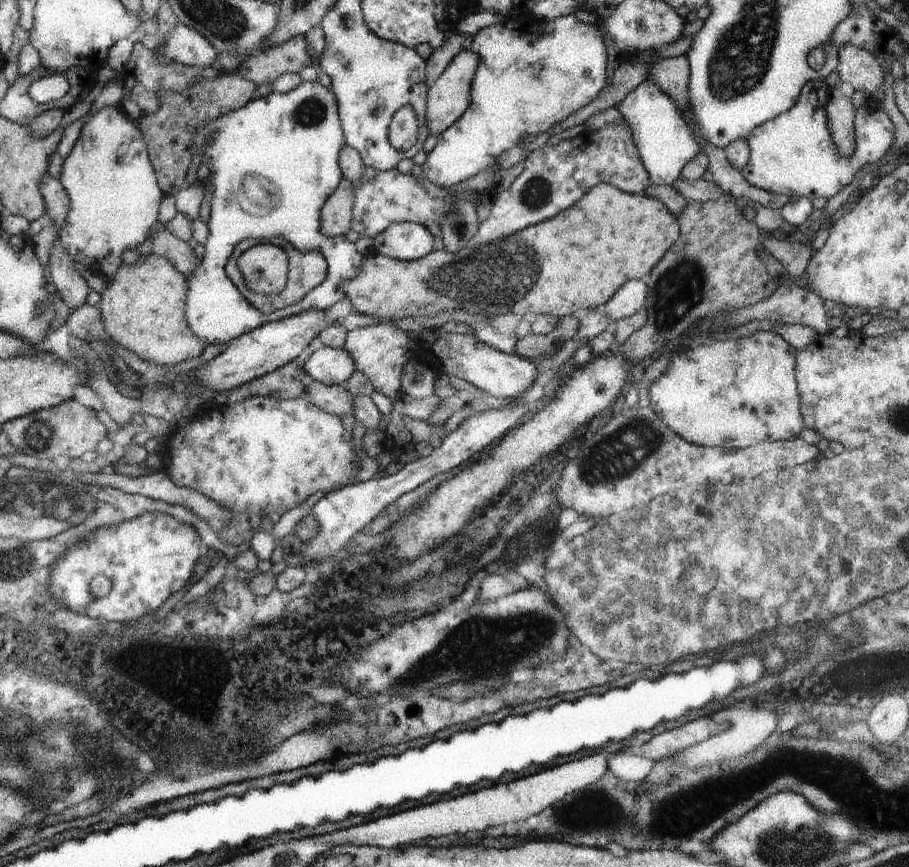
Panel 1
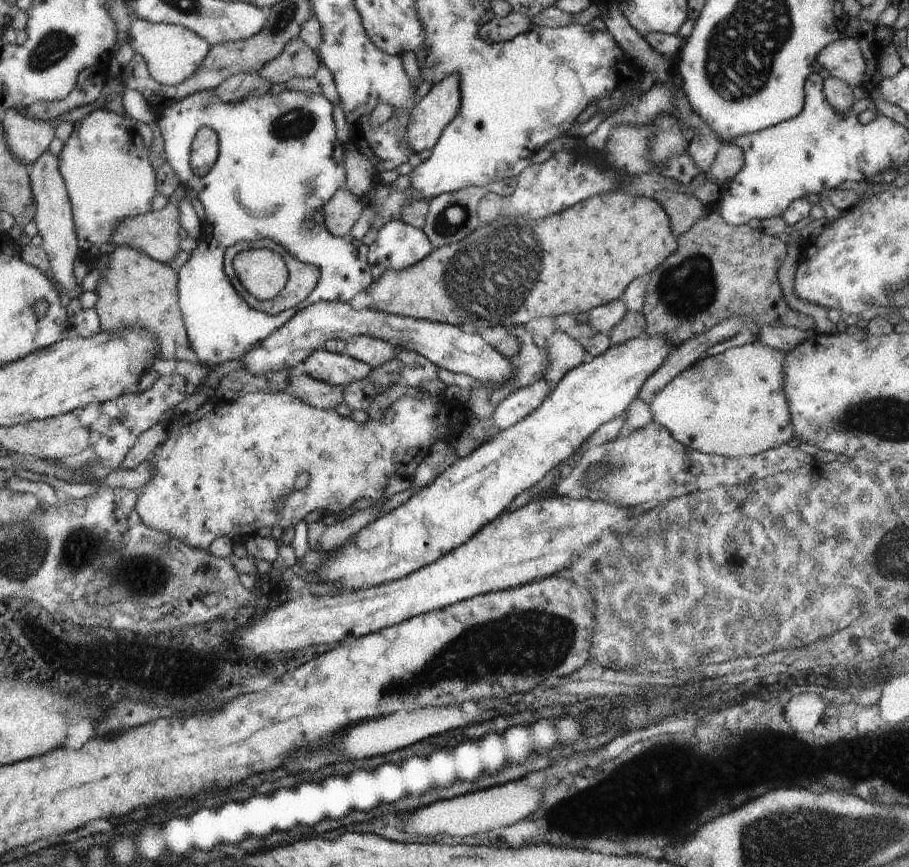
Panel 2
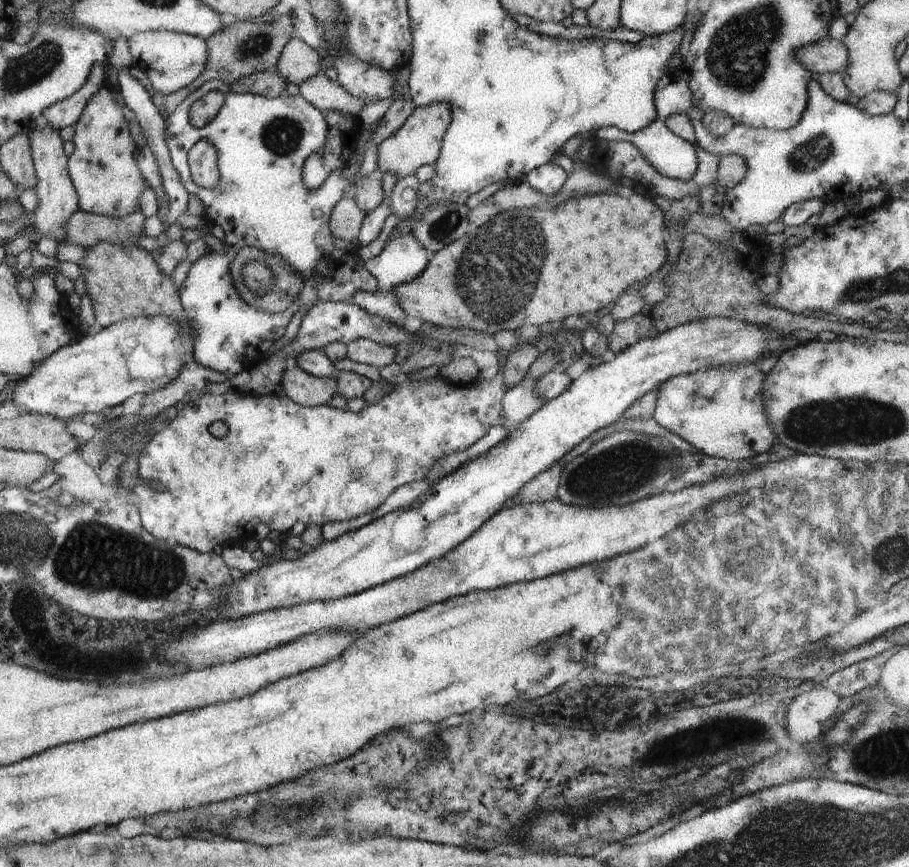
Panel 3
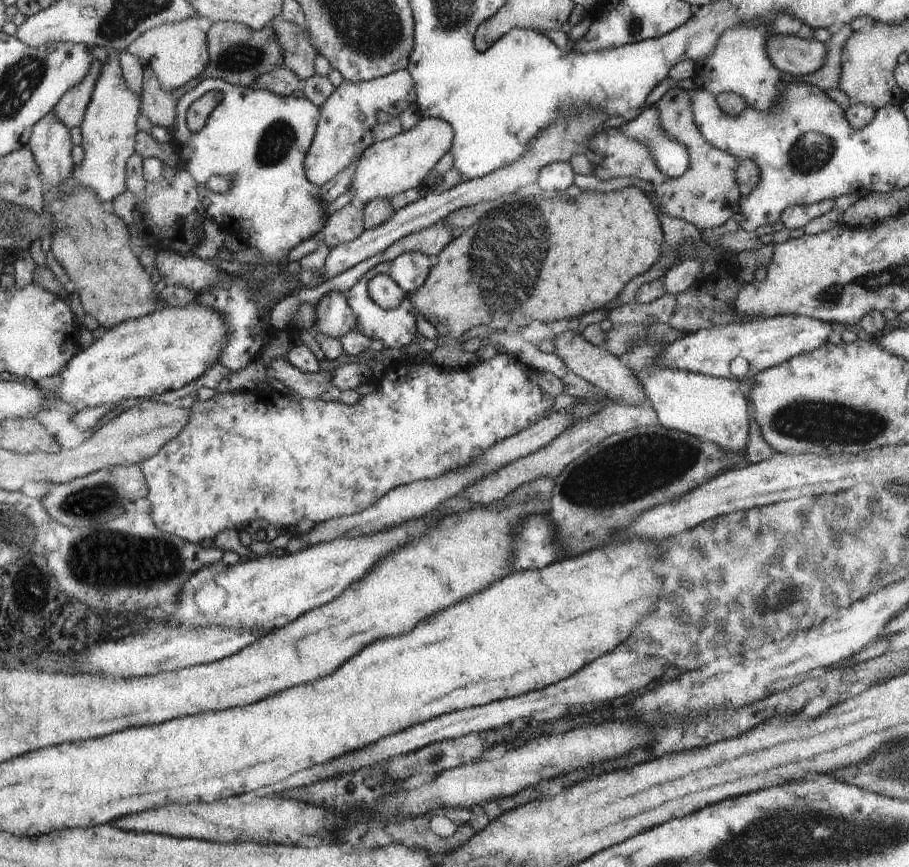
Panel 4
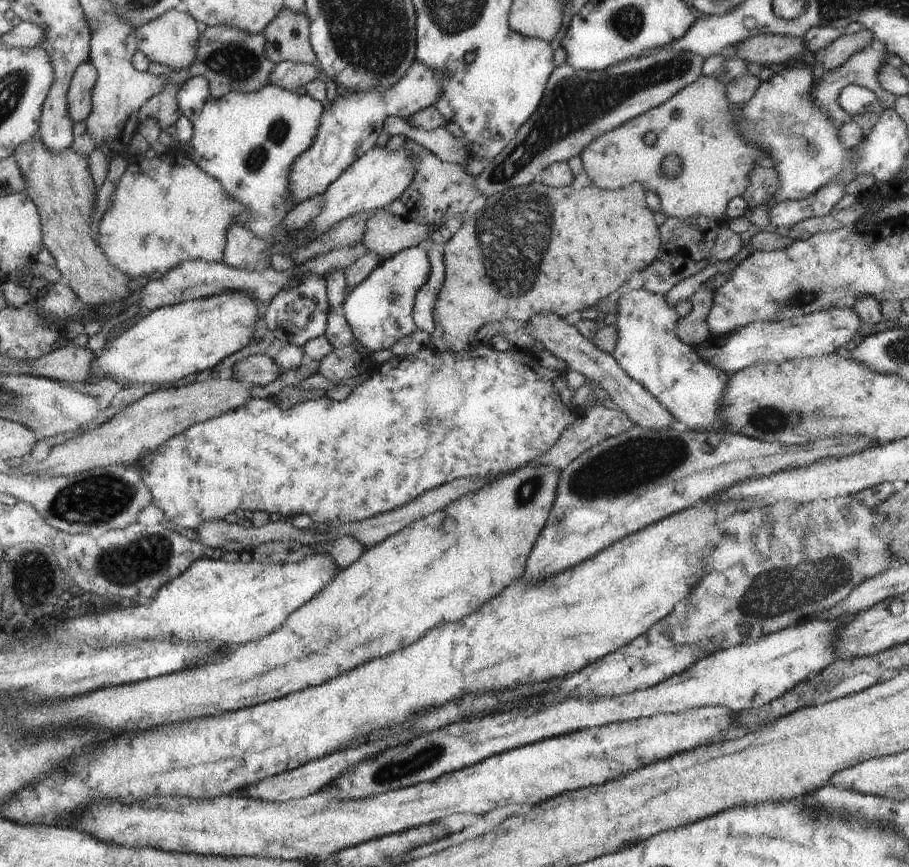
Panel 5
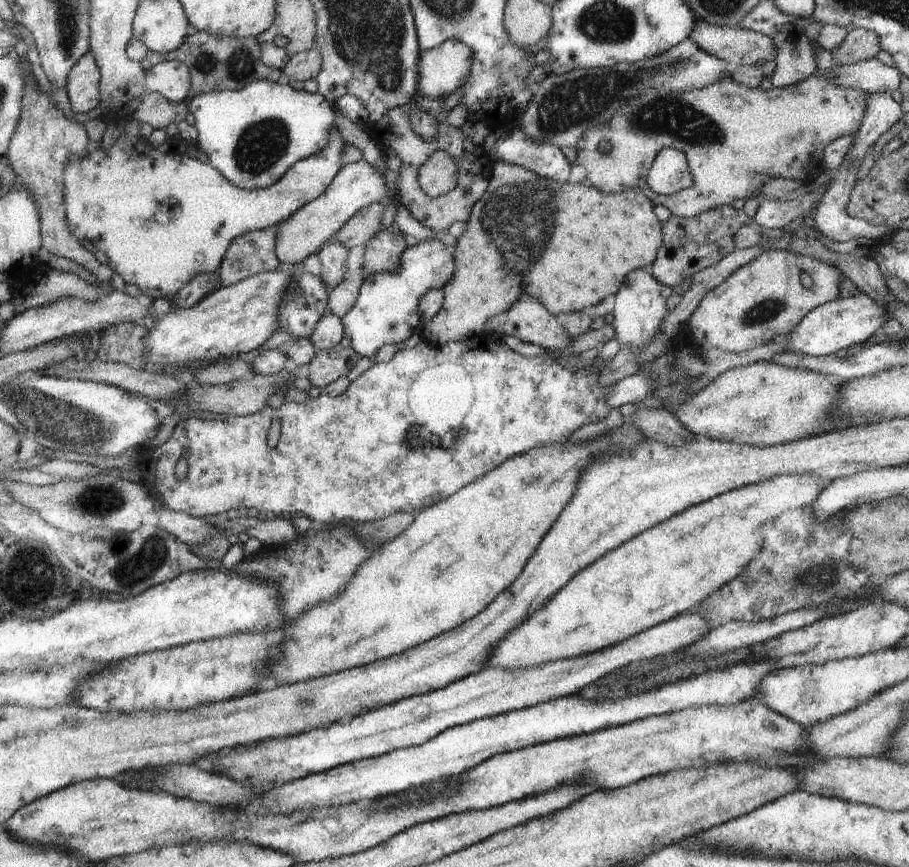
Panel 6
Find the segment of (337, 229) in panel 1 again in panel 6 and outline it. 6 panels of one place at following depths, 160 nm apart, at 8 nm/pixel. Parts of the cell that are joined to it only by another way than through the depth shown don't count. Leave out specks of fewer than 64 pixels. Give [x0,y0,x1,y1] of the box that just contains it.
[328,202,384,248]

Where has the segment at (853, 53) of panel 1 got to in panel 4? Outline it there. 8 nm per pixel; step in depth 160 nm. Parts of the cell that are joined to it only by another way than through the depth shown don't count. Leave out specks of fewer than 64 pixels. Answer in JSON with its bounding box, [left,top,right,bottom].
[766,35,827,74]

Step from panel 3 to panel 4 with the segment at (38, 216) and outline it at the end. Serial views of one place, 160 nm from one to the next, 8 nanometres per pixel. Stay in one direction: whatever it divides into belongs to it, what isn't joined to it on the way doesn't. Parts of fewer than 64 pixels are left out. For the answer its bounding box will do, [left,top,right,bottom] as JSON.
[26,111,75,189]

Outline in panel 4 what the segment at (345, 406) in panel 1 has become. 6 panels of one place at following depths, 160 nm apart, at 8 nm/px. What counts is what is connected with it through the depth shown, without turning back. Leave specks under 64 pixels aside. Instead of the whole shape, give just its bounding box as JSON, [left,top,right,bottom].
[266,358,333,399]

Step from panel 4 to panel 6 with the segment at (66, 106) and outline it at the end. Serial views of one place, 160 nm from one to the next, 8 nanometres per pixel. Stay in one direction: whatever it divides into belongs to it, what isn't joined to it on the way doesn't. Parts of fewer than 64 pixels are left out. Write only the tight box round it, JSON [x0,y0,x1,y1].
[65,51,101,114]

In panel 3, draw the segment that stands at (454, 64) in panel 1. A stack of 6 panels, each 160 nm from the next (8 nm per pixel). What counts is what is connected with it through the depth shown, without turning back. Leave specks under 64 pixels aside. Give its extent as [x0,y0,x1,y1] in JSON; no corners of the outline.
[374,103,451,182]

